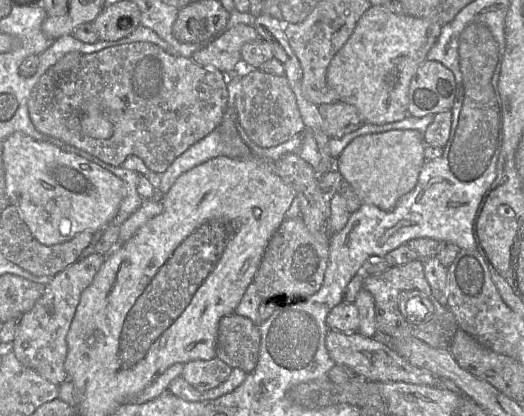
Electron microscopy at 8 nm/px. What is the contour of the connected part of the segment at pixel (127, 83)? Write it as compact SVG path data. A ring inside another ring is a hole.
M133 42L104 48L95 53L83 54L77 66L65 74L56 74L50 69L43 74L34 86L28 99L29 117L40 133L55 138L67 145L83 150L101 161L114 167L122 166L128 156L134 155L143 160L145 165L153 172L162 174L172 164L172 162L185 152L191 145L198 142L210 134L222 121L227 110L228 90L223 73L213 68L197 65L191 58L183 56L173 56L163 49L149 42ZM99 109L101 113L112 123L113 134L108 139L95 139L85 135L81 130L81 118L86 110Z

